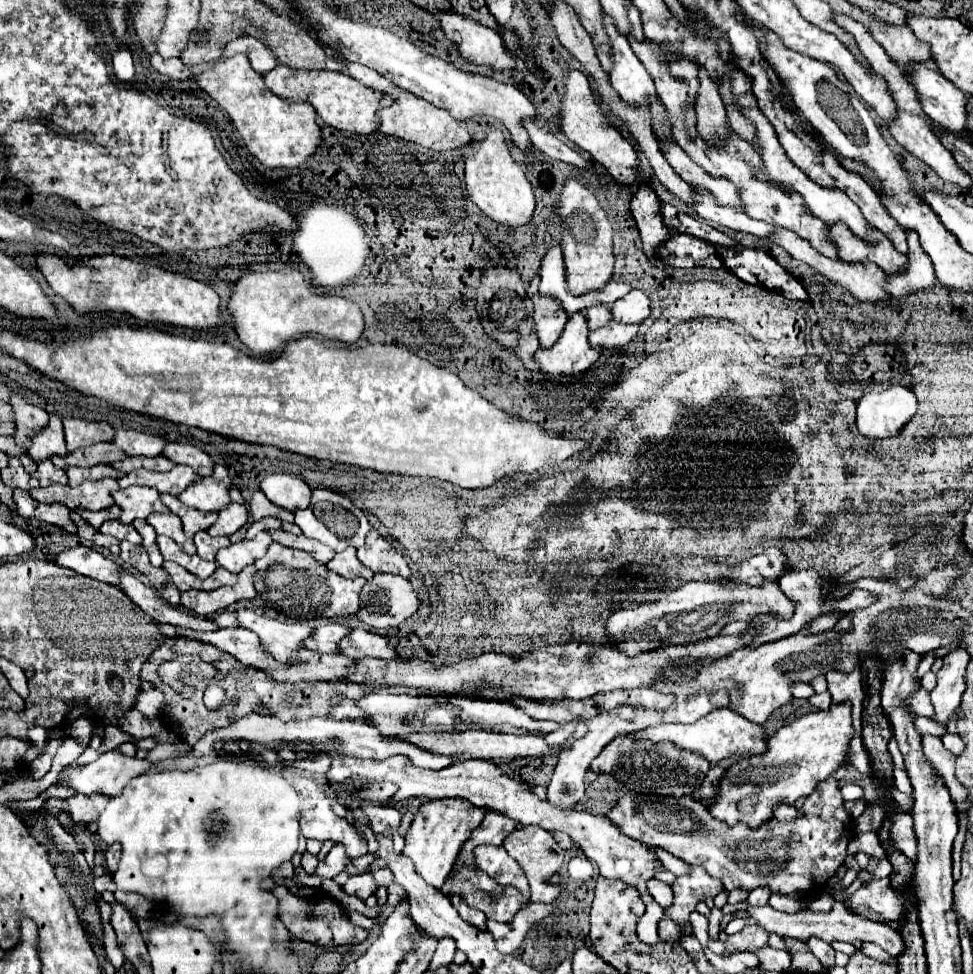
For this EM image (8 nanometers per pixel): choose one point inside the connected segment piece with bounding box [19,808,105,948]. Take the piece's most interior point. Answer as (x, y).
(72, 871)

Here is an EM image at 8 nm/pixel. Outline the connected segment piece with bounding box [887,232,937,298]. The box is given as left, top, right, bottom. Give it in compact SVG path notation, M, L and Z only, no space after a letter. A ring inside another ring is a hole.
M909 232L907 242L909 242L909 254L907 254L909 268L905 272L899 272L899 274L893 274L887 278L887 292L895 298L905 298L915 292L933 288L937 284L937 278L933 272L933 262L923 252L917 234Z

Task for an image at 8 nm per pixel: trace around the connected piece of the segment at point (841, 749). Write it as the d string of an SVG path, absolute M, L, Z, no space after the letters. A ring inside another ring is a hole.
M833 704L825 712L819 710L805 714L791 724L785 724L765 740L765 754L741 756L729 766L725 776L719 780L719 800L709 806L711 816L715 816L715 820L729 822L729 826L747 824L749 828L759 828L771 820L775 806L795 806L797 798L809 796L819 780L825 780L831 772L843 766L851 736L851 704Z

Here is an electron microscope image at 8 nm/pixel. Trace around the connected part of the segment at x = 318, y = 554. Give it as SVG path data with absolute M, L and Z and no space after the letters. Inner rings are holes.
M287 534L287 536L291 536L291 540L287 538L281 544L291 546L291 548L299 548L299 550L305 550L305 552L313 554L313 558L317 558L317 562L321 562L321 564L327 564L335 556L333 550L329 550L325 544L321 544L317 540L311 540L311 538L305 538L305 536L293 536L293 534Z

